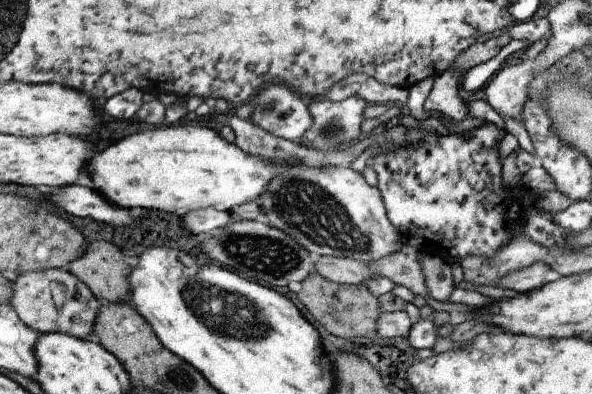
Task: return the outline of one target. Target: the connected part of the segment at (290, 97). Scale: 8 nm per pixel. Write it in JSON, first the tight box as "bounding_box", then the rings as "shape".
{"bounding_box":[249,83,312,143],"shape":[[[275,83],[260,89],[249,101],[253,107],[249,118],[253,124],[261,126],[267,133],[298,143],[302,133],[307,131],[312,124],[307,100],[296,94],[287,84]]]}

